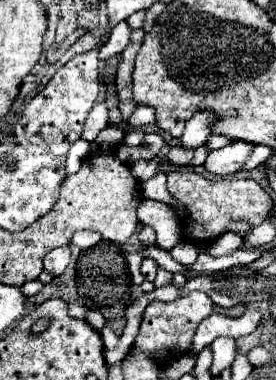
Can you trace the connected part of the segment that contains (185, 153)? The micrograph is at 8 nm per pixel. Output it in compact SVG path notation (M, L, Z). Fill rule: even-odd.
M172 146L170 154L168 154L168 160L170 160L172 164L188 164L188 162L194 158L194 152L196 152L196 148Z

